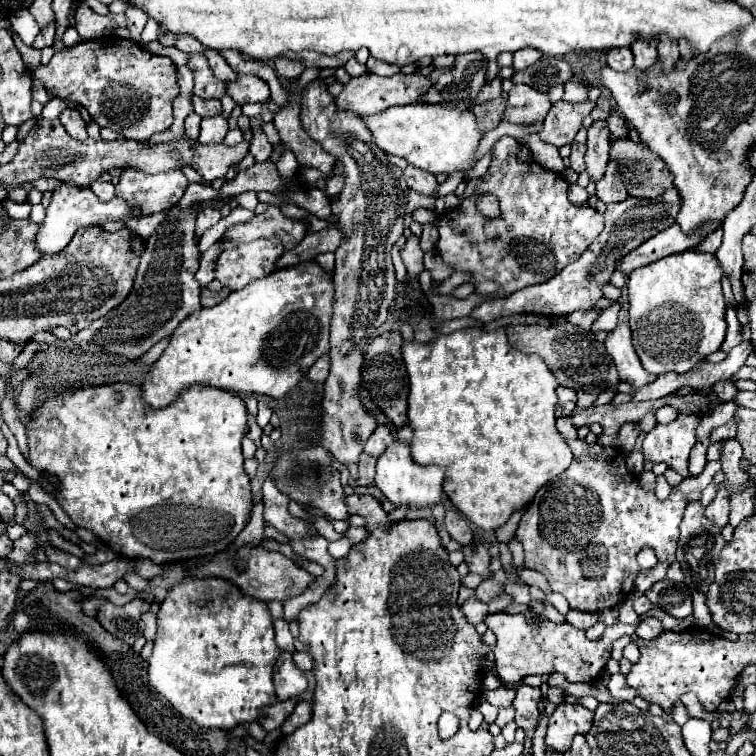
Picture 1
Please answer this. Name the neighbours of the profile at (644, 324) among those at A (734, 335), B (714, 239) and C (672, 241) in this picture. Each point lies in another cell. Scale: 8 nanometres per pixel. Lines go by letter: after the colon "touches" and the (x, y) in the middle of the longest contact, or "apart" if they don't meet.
A: touches (726, 326)
B: touches (701, 253)
C: touches (659, 259)

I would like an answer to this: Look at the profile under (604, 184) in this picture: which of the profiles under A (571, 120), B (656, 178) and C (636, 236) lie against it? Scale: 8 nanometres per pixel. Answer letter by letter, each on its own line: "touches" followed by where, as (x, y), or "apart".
A: apart
B: touches (621, 175)
C: touches (617, 201)

